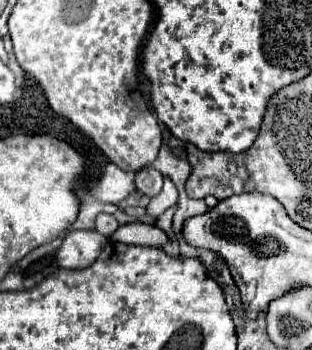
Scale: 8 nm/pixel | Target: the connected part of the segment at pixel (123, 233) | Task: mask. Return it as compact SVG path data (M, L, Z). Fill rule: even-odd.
M131 222L119 226L111 240L123 242L123 244L133 244L133 246L149 246L149 248L163 248L171 238L167 232L157 228L155 224L143 224L143 222Z

